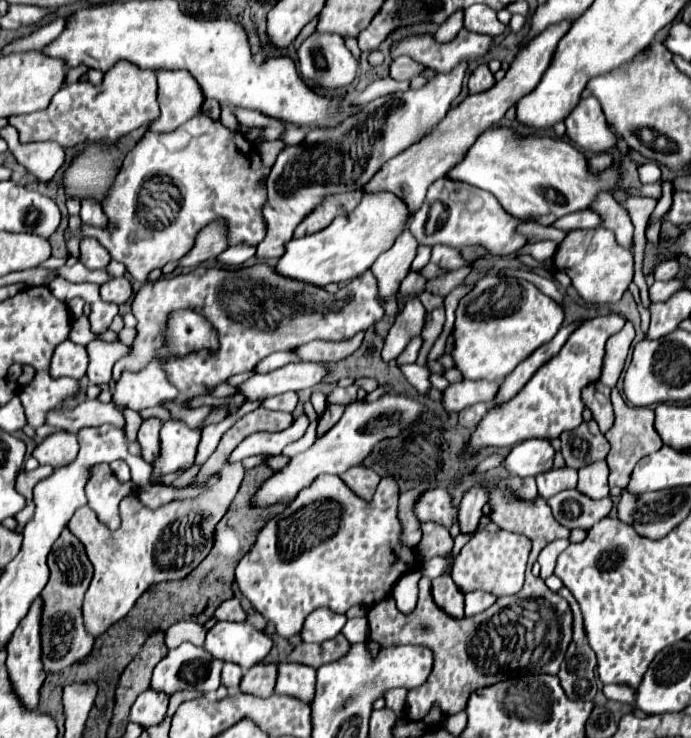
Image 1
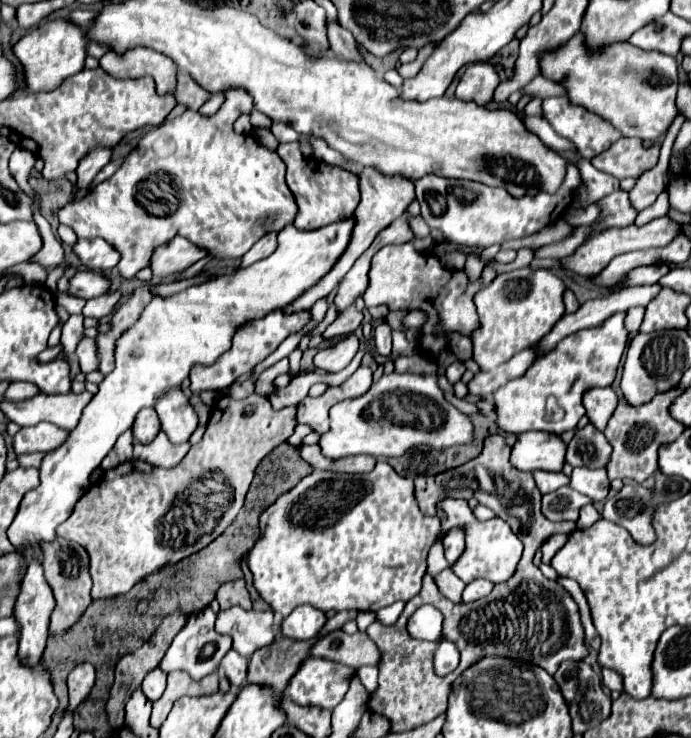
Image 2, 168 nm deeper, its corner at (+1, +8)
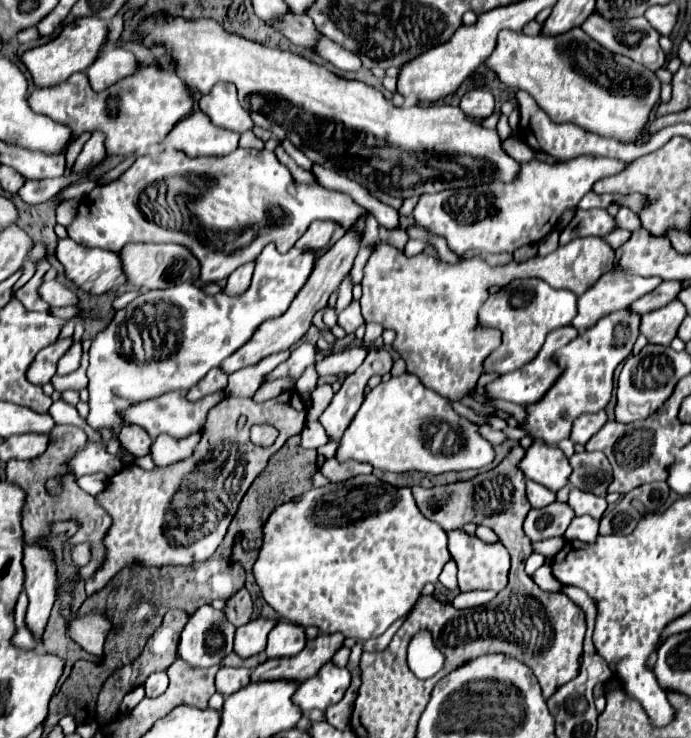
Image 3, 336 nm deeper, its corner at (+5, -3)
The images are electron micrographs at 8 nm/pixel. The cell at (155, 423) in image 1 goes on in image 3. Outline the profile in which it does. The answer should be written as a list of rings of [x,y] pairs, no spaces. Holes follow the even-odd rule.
[[[128,424],[120,430],[120,442],[122,446],[132,452],[136,458],[138,456],[146,456],[150,454],[150,446],[152,446],[152,438],[148,436],[148,432],[144,432],[144,428],[136,426],[136,424]]]

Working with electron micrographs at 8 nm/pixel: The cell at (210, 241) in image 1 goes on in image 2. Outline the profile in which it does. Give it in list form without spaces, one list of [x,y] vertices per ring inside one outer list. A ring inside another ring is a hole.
[[[174,237],[172,241],[158,245],[152,251],[150,269],[152,269],[154,277],[168,277],[168,275],[188,269],[190,265],[194,265],[196,261],[200,261],[204,257],[206,257],[204,249],[192,245],[184,237]]]

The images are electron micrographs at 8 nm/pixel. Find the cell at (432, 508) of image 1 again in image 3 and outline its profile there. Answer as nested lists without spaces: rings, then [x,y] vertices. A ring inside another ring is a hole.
[[[462,528],[448,532],[448,550],[458,564],[458,588],[460,590],[494,590],[500,592],[508,582],[510,556],[504,544],[494,542],[488,544],[480,540],[476,534],[466,534]]]

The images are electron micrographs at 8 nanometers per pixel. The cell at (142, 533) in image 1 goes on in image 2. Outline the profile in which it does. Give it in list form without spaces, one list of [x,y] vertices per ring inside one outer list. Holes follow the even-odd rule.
[[[256,393],[240,401],[224,395],[212,407],[210,421],[200,445],[190,447],[188,455],[176,467],[158,469],[144,461],[126,461],[114,469],[104,471],[102,479],[88,487],[84,497],[76,503],[72,515],[58,527],[60,537],[80,543],[90,555],[90,575],[94,581],[92,599],[116,597],[116,595],[128,593],[140,579],[160,571],[168,563],[176,563],[204,549],[216,537],[220,537],[224,529],[234,521],[238,511],[242,509],[246,491],[250,487],[250,481],[254,477],[258,463],[276,445],[284,443],[294,433],[294,427],[296,427],[296,407],[284,407],[276,411],[270,405],[268,397],[262,397]],[[246,405],[256,407],[256,413],[252,417],[242,415],[242,407]]]

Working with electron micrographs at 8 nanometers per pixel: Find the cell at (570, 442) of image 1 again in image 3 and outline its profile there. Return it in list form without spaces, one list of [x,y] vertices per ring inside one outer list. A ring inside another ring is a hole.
[[[576,452],[570,458],[570,466],[570,484],[574,488],[586,488],[586,492],[598,496],[606,494],[606,488],[612,482],[612,468],[602,452]]]

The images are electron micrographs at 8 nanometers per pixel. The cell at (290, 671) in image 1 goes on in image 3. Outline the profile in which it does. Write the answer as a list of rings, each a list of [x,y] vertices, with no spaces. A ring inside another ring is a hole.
[[[332,662],[324,664],[320,672],[298,686],[292,702],[302,708],[302,712],[322,710],[326,712],[332,704],[338,704],[348,690],[350,674],[346,668],[338,668]]]

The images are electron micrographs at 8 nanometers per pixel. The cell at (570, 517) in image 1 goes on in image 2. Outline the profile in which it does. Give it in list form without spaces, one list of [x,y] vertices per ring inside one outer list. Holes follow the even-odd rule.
[[[560,487],[542,497],[542,513],[550,521],[576,521],[578,509],[588,505],[588,497],[576,493],[572,487]]]

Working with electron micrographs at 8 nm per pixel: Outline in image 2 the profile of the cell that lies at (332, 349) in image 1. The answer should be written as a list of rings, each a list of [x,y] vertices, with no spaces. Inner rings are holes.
[[[350,305],[338,313],[338,317],[332,325],[328,325],[328,329],[324,331],[324,339],[354,333],[360,327],[360,323],[362,323],[362,313],[356,309],[356,305]]]

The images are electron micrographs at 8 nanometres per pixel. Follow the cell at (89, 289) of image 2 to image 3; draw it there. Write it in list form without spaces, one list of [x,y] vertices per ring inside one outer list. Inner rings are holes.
[[[50,280],[50,282],[44,282],[40,286],[40,296],[54,308],[60,308],[60,306],[74,306],[78,304],[78,296],[72,288],[64,286],[62,282],[58,280]]]

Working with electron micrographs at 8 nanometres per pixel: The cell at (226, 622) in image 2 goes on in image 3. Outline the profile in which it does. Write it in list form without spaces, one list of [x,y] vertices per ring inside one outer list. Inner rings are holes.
[[[256,618],[250,620],[248,624],[236,628],[236,638],[234,638],[234,652],[240,658],[248,658],[254,654],[264,652],[266,648],[266,636],[272,630],[276,620],[268,618]]]

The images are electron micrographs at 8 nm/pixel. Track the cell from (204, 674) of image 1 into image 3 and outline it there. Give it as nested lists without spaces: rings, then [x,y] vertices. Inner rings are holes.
[[[212,606],[198,608],[178,642],[178,658],[192,668],[218,666],[230,652],[234,640],[234,626],[224,618],[220,610]]]

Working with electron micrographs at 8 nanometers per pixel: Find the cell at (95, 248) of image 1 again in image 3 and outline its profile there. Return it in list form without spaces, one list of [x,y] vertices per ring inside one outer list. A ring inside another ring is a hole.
[[[58,240],[56,256],[64,266],[66,276],[80,288],[102,294],[118,290],[126,284],[124,270],[120,268],[120,256],[100,248],[84,248],[74,240]]]

